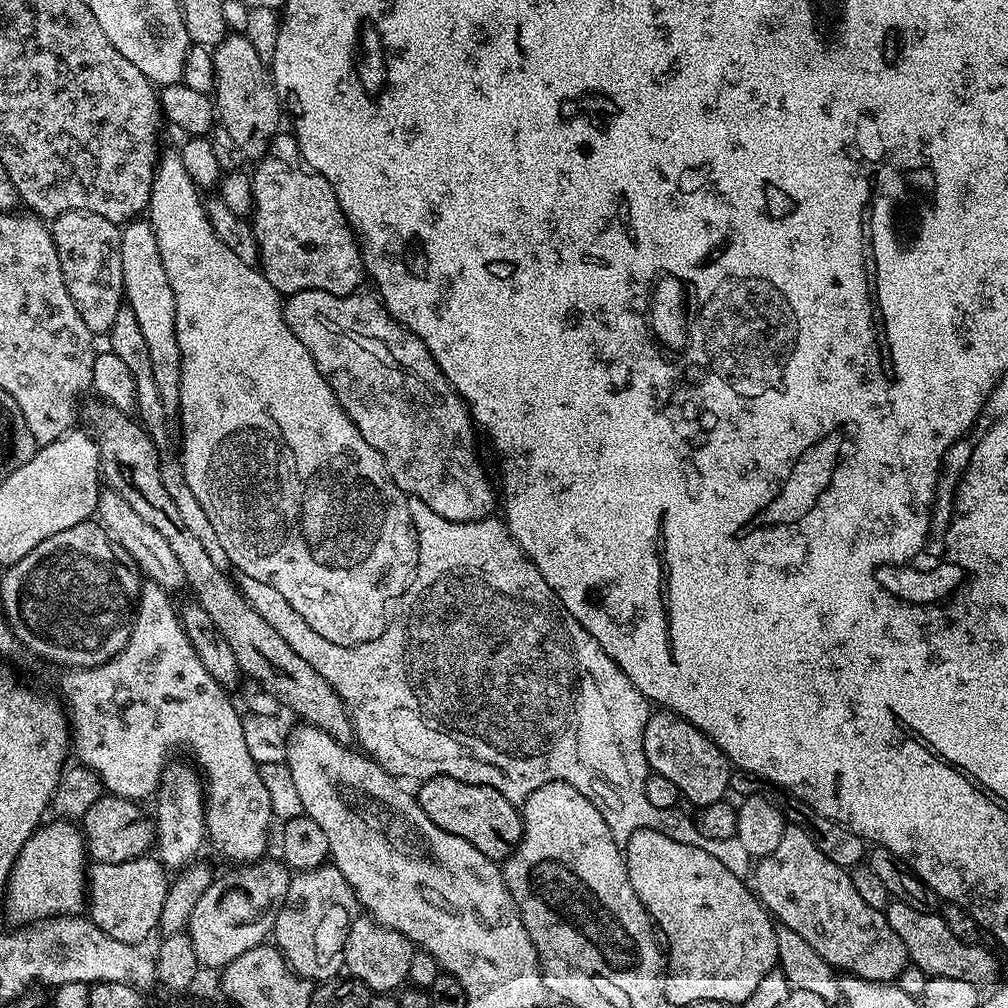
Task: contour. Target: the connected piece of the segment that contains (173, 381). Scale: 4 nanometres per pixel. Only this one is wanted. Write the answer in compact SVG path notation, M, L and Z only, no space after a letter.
M138 218L129 221L121 229L119 254L122 257L125 303L133 310L141 333L145 336L158 398L161 399L166 418L172 422L180 413L181 350L178 349L173 290L170 289L170 282L158 253L157 238L149 221Z

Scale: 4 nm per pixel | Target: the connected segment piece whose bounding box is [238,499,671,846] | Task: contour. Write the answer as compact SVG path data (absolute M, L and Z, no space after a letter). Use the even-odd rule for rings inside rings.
M409 499L408 509L418 538L418 566L416 573L412 575L412 581L408 583L408 588L395 605L383 634L370 642L355 644L352 648L343 648L334 642L326 642L322 634L310 630L310 622L306 622L306 618L302 618L302 614L298 614L294 606L290 606L290 602L286 602L286 598L282 598L282 594L274 590L274 586L266 586L266 582L258 582L258 578L240 576L238 580L240 592L246 598L246 602L250 602L252 609L262 614L262 618L266 618L270 626L274 626L274 630L285 640L286 645L291 645L291 648L300 652L299 657L305 657L310 662L310 666L314 666L314 670L319 669L324 676L328 676L328 680L334 684L332 688L344 694L352 715L352 731L355 739L357 741L360 739L359 747L392 777L405 776L408 780L416 780L415 782L429 780L432 776L458 778L458 782L490 786L517 806L523 805L528 795L538 790L538 786L561 780L574 786L574 790L578 790L583 796L590 798L590 802L594 802L602 818L606 818L606 826L610 826L610 834L617 844L627 845L628 840L635 834L632 828L636 831L646 830L648 820L652 820L652 812L656 812L656 820L652 820L649 829L661 832L664 828L664 816L668 816L671 809L658 809L655 806L648 808L644 789L650 775L644 753L644 727L650 715L648 699L630 682L630 678L626 678L626 674L622 674L619 666L609 658L606 650L602 650L602 646L598 646L596 639L577 622L574 614L570 614L570 610L562 606L554 590L550 590L546 578L538 574L538 570L521 552L515 540L509 536L508 526L503 519L450 522L442 518L442 514L434 514L434 510L426 506L426 502L414 499ZM528 680L536 680L536 692L524 692ZM636 812L644 816L644 824L636 824Z

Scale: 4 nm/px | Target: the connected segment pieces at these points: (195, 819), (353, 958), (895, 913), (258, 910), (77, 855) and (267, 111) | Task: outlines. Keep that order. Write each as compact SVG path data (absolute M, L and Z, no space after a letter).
M173 763L165 767L160 786L156 789L156 843L154 845L155 859L159 860L169 870L181 870L188 867L200 856L200 847L206 844L206 829L204 826L204 806L206 803L206 788L195 767L187 768L184 764Z
M360 914L348 925L343 967L351 979L362 981L373 993L392 994L401 987L400 983L403 985L408 979L413 951L411 940L394 930L383 928L371 916Z
M899 902L889 903L886 915L894 934L902 938L909 961L928 977L962 978L962 982L977 986L984 986L987 980L995 978L996 960L983 948L983 943L954 938L940 915L910 910L910 906Z
M260 860L232 868L224 876L215 877L198 898L186 931L194 946L199 967L223 969L250 949L265 943L272 933L277 912L285 900L291 875L281 862Z
M41 823L36 833L22 846L16 856L16 865L8 876L6 894L8 894L8 912L16 922L47 920L50 916L70 916L79 913L86 904L86 849L84 833L75 823Z
M229 34L224 37L220 45L212 49L214 60L214 112L218 117L219 127L234 138L238 150L242 150L245 158L259 158L268 151L272 145L272 139L281 131L280 112L282 116L282 101L276 94L272 83L272 73L269 65L262 58L258 58L258 52L254 46L242 34Z

